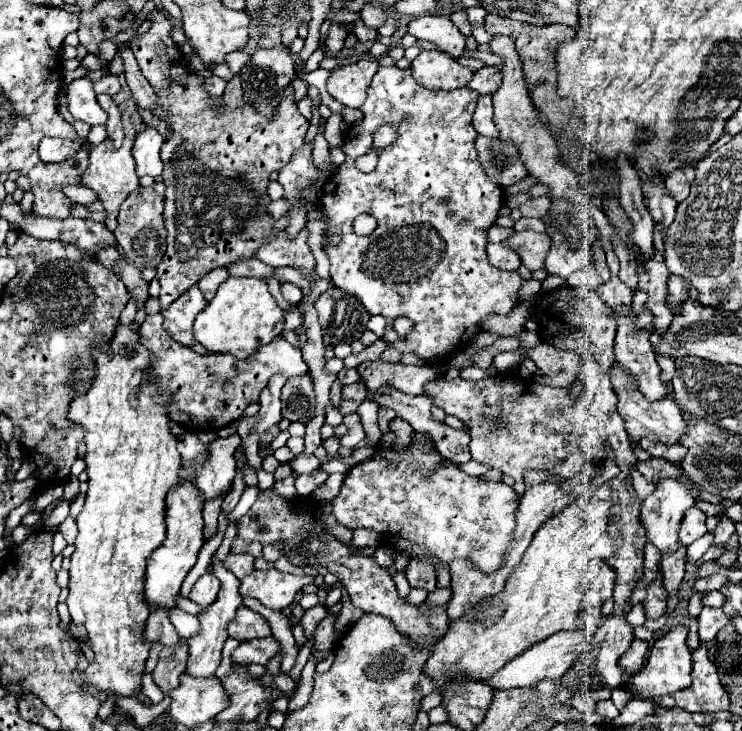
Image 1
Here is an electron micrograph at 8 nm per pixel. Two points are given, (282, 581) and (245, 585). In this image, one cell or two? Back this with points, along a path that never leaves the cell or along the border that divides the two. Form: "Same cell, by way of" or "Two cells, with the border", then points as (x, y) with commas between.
Same cell, by way of (265, 587)

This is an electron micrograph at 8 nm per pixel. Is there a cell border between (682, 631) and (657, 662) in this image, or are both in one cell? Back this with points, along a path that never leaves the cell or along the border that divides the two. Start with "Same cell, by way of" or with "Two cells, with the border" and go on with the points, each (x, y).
Same cell, by way of (670, 649)

